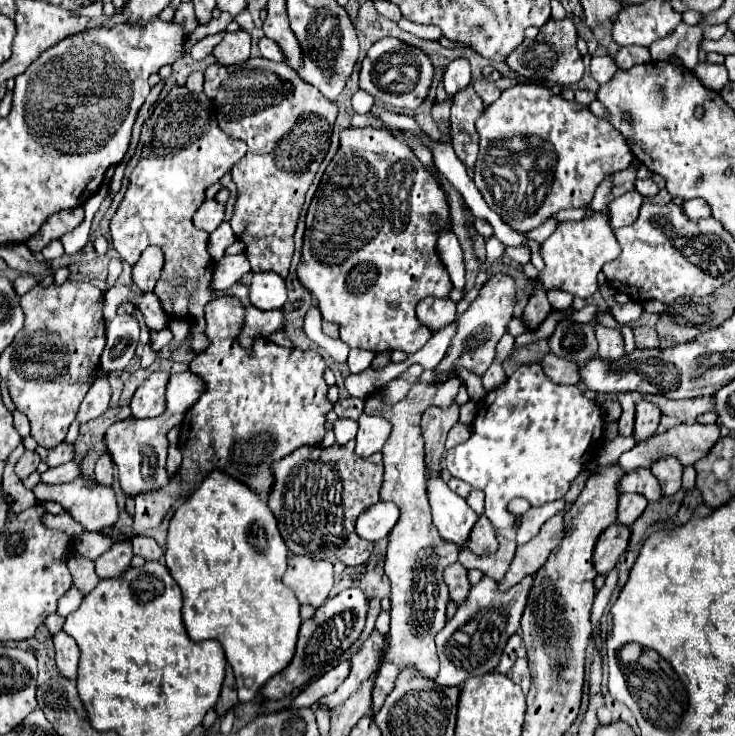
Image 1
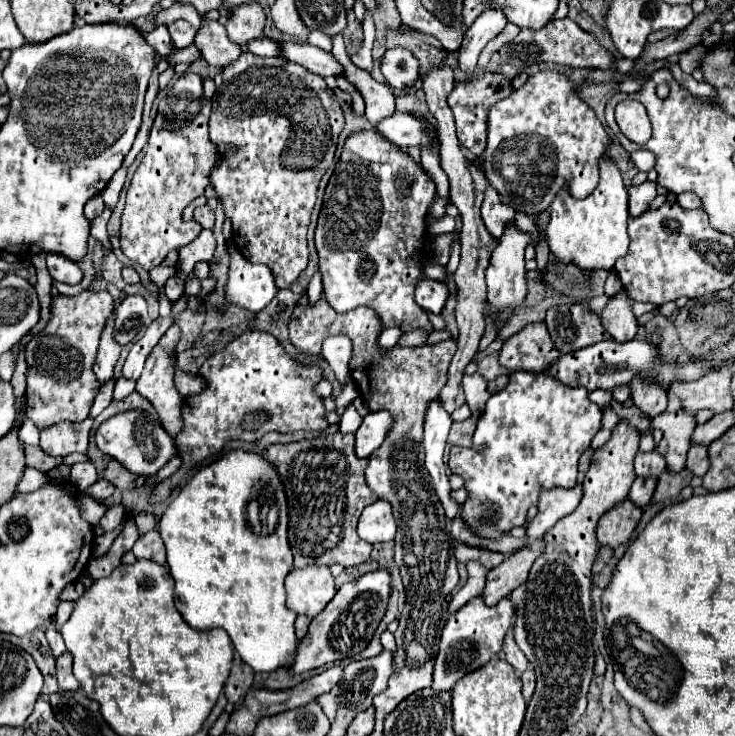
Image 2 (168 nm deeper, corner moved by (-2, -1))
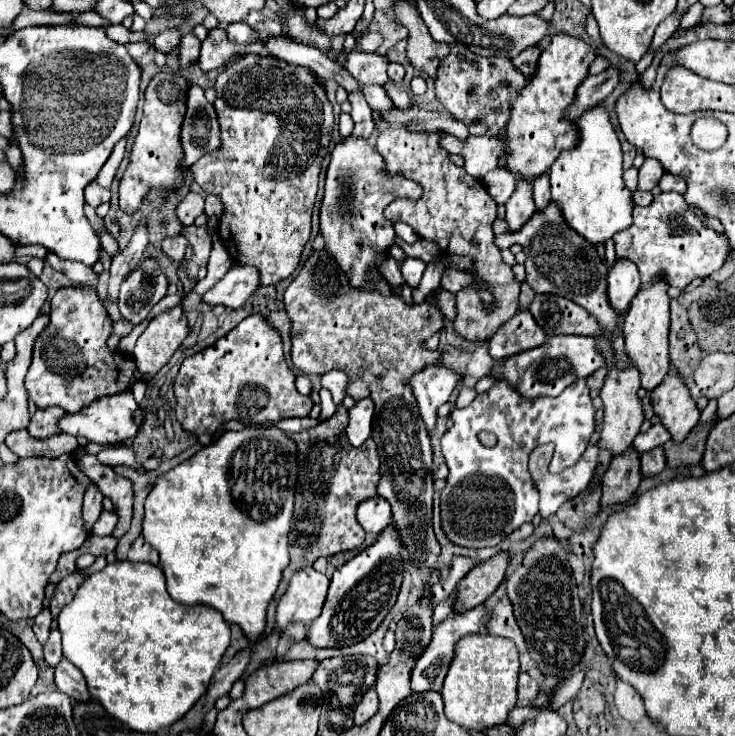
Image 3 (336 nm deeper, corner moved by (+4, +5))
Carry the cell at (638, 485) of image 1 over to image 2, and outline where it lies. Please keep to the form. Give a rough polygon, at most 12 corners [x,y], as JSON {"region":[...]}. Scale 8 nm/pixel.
{"region":[[654,449],[638,453],[634,469],[638,477],[658,477],[666,459]]}

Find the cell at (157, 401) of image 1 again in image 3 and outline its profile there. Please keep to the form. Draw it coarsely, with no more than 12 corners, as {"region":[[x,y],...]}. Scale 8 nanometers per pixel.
{"region":[[180,305],[158,315],[138,337],[142,379],[168,363],[188,335]]}

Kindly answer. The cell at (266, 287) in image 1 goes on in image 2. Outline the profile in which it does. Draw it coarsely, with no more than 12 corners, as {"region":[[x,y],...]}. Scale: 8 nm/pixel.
{"region":[[230,241],[228,303],[258,313],[278,287],[266,265],[246,261]]}

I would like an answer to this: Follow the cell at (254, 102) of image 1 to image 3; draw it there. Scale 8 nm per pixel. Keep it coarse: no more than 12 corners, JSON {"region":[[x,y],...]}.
{"region":[[310,69],[218,73],[220,147],[190,171],[262,285],[310,237],[332,105]]}

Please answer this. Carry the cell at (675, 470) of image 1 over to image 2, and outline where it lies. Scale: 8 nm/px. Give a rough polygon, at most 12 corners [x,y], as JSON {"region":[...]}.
{"region":[[684,409],[654,417],[656,445],[668,469],[684,469],[694,415]]}

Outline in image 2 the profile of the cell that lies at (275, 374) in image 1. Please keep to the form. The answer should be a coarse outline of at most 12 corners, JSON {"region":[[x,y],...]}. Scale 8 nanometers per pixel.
{"region":[[248,331],[198,371],[182,403],[182,465],[164,501],[228,439],[324,431],[322,371]]}

